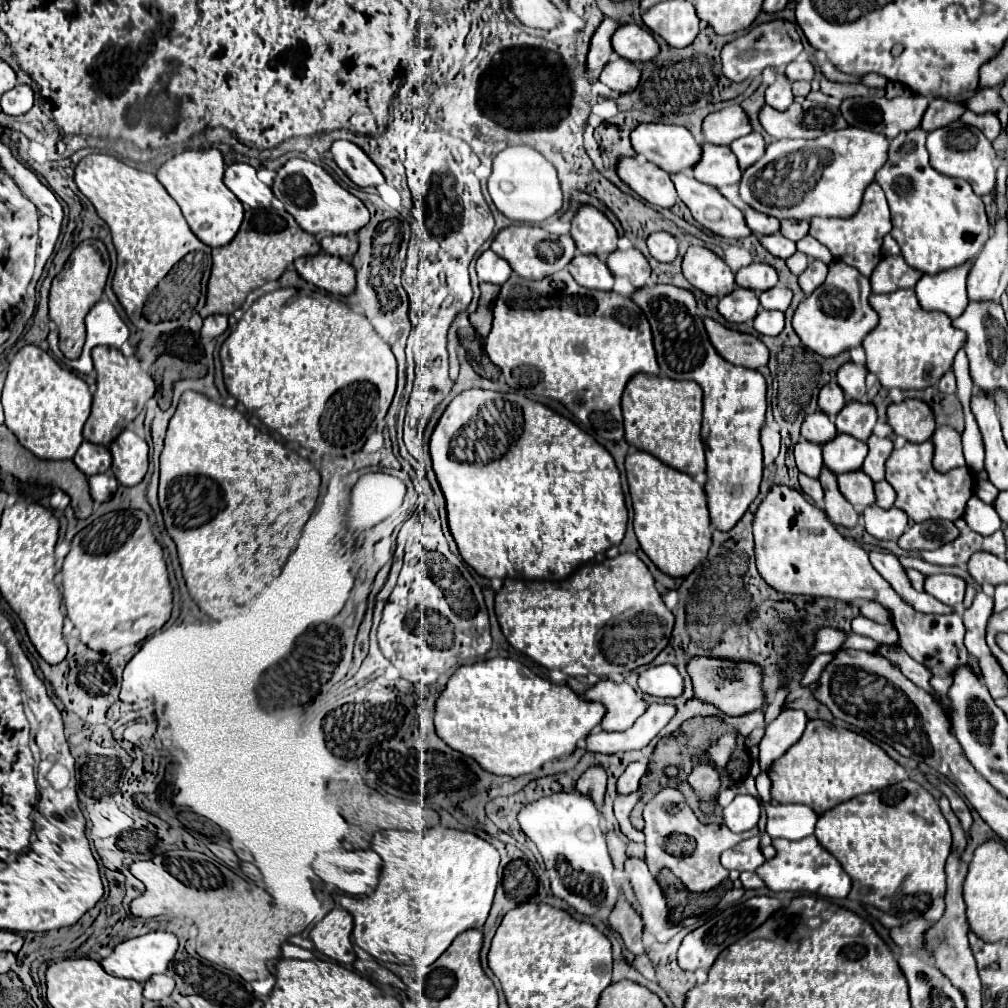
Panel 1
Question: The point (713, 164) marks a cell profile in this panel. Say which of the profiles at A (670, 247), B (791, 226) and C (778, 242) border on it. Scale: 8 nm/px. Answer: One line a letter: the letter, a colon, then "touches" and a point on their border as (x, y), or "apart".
A: apart
B: apart
C: apart

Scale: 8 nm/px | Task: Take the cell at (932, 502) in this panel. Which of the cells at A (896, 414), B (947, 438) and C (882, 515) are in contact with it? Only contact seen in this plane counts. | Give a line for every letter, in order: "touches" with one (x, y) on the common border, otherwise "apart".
A: touches (917, 442)
B: touches (934, 466)
C: touches (902, 510)

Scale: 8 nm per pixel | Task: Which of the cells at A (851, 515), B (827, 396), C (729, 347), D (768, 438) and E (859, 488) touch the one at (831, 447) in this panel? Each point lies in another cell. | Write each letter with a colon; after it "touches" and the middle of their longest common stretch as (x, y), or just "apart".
A: touches (830, 470)
B: apart
C: apart
D: apart
E: touches (849, 471)

